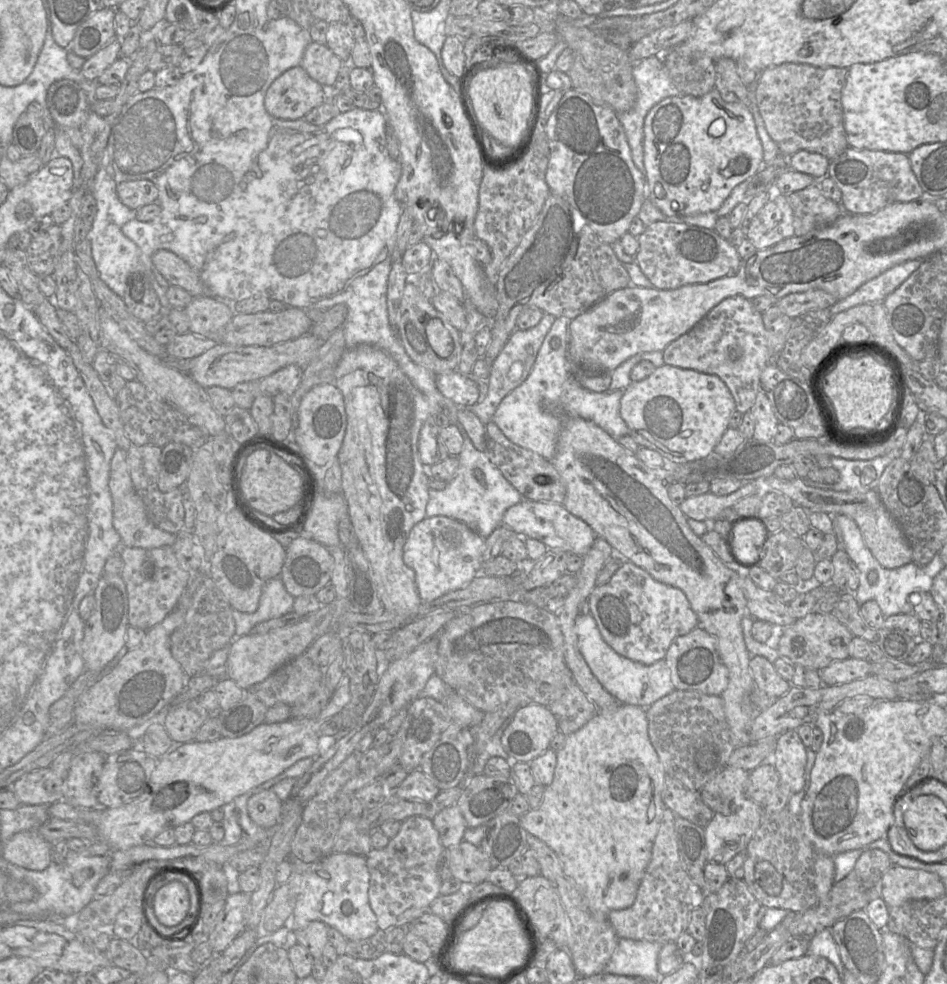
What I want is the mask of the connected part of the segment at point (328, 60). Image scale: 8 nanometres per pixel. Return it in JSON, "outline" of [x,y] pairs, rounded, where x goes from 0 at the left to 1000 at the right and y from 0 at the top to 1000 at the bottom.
{"outline":[[[327,43],[320,55],[317,68],[338,86],[352,90],[358,71],[363,63],[344,45]]]}

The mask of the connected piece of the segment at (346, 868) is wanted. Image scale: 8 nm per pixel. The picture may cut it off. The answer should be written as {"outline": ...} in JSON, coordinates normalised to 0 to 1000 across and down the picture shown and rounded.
{"outline":[[[348,867],[331,877],[313,877],[321,886],[321,901],[316,909],[308,928],[307,956],[310,947],[322,943],[331,936],[339,936],[356,944],[366,955],[382,955],[394,951],[399,945],[398,932],[390,917],[391,886],[386,871],[373,867]]]}

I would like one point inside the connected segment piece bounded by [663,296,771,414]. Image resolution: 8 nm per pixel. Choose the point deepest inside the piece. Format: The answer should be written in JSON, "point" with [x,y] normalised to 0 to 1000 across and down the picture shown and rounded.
{"point":[771,348]}

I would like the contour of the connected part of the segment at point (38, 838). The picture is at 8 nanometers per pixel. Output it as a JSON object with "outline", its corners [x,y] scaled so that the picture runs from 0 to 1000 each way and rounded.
{"outline":[[[27,843],[14,849],[1,862],[2,871],[26,883],[44,885],[55,875],[56,859],[40,843]]]}

